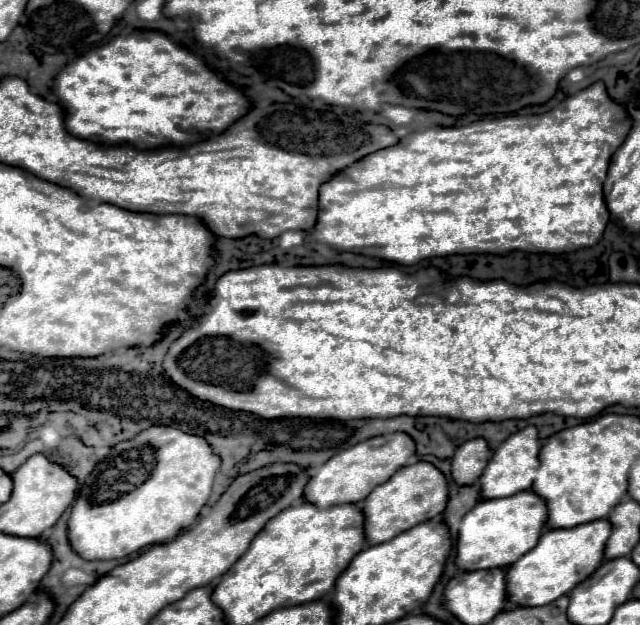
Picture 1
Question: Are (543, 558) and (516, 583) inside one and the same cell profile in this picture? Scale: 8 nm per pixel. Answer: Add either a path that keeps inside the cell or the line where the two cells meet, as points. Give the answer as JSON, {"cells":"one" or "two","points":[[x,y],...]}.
{"cells":"one","points":[[523,562]]}

